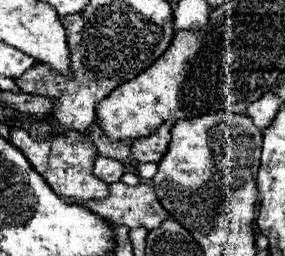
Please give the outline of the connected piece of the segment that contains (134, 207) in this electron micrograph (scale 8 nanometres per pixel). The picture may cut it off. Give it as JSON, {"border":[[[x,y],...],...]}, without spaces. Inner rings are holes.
{"border":[[[119,181],[119,183],[113,183],[113,185],[111,185],[111,195],[109,195],[107,199],[103,199],[103,201],[89,201],[89,203],[83,205],[83,207],[89,207],[91,211],[99,213],[101,217],[109,219],[111,223],[115,223],[115,225],[125,225],[125,227],[129,227],[129,229],[145,227],[147,231],[153,231],[153,229],[157,229],[163,221],[169,219],[169,213],[163,209],[161,201],[157,199],[155,189],[153,189],[151,185],[147,185],[147,183],[135,185],[135,187],[129,187],[129,185],[121,183],[121,181]]]}

